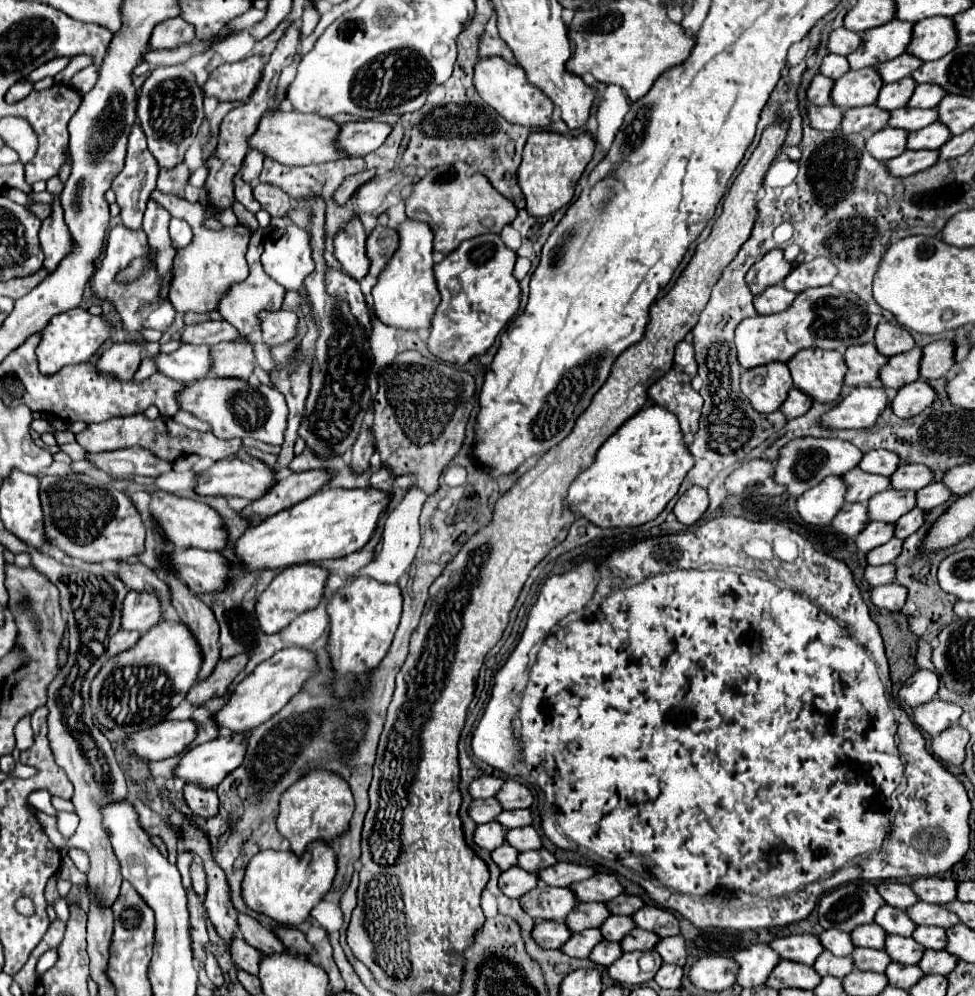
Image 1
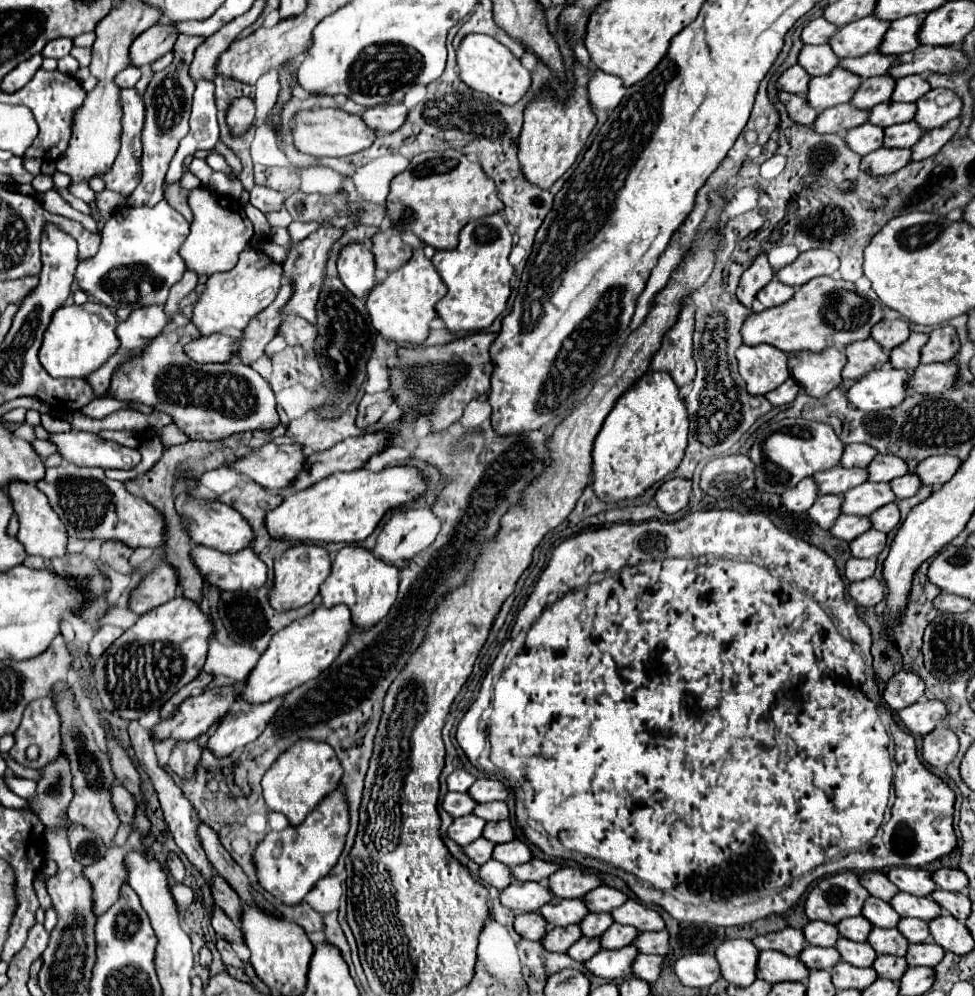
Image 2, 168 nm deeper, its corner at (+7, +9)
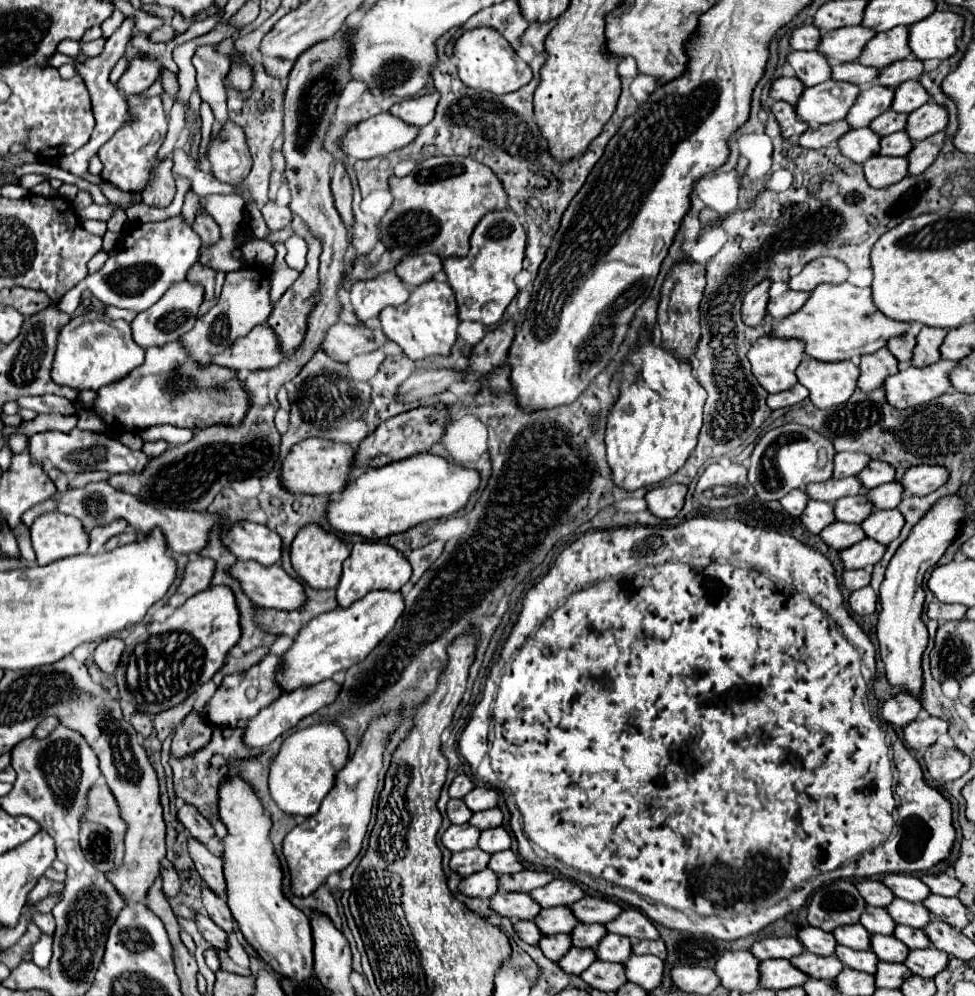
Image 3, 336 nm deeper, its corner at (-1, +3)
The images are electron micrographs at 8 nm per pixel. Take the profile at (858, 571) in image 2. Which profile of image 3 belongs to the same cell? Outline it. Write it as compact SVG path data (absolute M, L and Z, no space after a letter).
M845 570L843 572L843 584L847 590L859 590L871 582L871 574L867 570Z

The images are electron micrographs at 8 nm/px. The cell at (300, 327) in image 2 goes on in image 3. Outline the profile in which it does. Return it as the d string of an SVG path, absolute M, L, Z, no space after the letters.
M345 322L333 324L321 344L321 350L337 362L347 362L349 358L371 352L385 344L383 332L371 332L365 326L351 326Z

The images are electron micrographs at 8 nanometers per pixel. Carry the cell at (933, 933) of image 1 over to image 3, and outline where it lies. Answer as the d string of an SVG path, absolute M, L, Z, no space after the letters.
M897 926L895 928L895 936L911 950L915 948L929 948L931 942L925 934L925 930L919 930L919 928L909 928L909 926Z

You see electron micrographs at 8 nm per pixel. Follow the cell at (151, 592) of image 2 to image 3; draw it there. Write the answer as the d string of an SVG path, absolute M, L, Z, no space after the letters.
M197 558L195 562L187 562L185 572L183 572L183 580L177 586L175 594L169 598L167 606L169 608L179 608L179 606L185 604L187 598L191 598L191 596L199 594L201 590L205 590L211 582L213 568L215 568L215 564L209 558Z

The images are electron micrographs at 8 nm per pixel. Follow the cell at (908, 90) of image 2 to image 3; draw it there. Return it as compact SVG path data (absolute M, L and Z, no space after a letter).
M911 80L911 82L905 82L901 86L895 88L895 100L891 104L891 108L895 112L913 112L917 110L919 106L923 106L925 102L929 102L929 92L921 86L921 82L917 80Z

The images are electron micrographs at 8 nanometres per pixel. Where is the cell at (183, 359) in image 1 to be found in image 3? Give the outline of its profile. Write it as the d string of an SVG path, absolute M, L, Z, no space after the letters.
M259 326L253 328L247 336L237 338L223 352L215 354L211 362L241 372L241 370L273 368L281 360L283 354L279 352L279 344L273 330L267 326Z

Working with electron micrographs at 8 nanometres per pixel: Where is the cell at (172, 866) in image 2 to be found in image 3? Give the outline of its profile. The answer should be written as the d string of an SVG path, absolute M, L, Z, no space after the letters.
M167 858L161 860L161 878L163 878L163 892L167 896L179 894L179 890L181 890L181 874L173 866L173 862L169 862Z

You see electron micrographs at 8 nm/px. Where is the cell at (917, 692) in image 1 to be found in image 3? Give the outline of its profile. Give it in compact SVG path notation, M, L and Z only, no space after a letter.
M899 692L897 696L889 698L883 704L883 718L893 726L903 728L903 726L907 726L909 722L913 722L917 718L921 708L923 708L921 700L917 700L909 692Z

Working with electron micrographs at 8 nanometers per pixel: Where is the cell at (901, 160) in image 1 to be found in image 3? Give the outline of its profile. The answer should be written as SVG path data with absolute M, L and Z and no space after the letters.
M873 156L863 164L865 178L873 188L883 188L891 186L899 180L903 180L909 170L907 170L907 158L891 158L891 156Z

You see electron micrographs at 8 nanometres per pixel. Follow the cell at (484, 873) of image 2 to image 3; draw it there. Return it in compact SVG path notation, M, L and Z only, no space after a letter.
M485 868L481 872L475 872L473 876L467 876L459 890L467 896L479 896L479 898L491 898L499 892L499 880L497 874L491 872L491 868Z

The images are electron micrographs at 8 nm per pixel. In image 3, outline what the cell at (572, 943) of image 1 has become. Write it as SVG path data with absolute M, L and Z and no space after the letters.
M557 934L557 936L543 936L541 938L541 950L543 954L553 960L553 962L559 962L569 950L571 950L571 936L569 934Z

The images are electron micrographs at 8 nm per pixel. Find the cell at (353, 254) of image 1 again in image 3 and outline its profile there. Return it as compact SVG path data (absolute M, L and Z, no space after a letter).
M383 272L369 280L359 280L351 286L351 304L361 322L375 318L385 306L399 306L409 298L397 274Z

